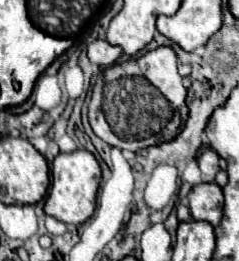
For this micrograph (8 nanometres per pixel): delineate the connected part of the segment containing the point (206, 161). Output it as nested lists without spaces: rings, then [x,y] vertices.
[[[205,150],[197,162],[203,172],[203,182],[213,182],[219,172],[219,156],[215,154],[215,150]]]

